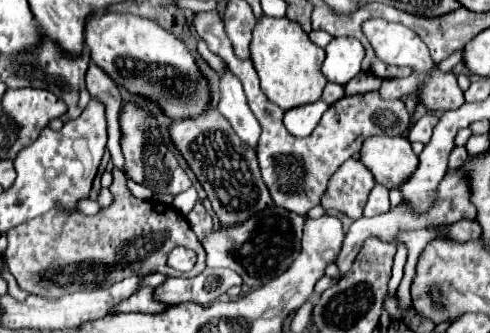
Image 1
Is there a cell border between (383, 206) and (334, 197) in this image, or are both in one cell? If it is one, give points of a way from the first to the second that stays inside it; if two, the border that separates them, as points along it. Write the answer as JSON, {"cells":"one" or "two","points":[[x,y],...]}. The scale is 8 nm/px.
{"cells":"two","points":[[363,217],[363,210],[365,209],[369,194],[378,183]]}

